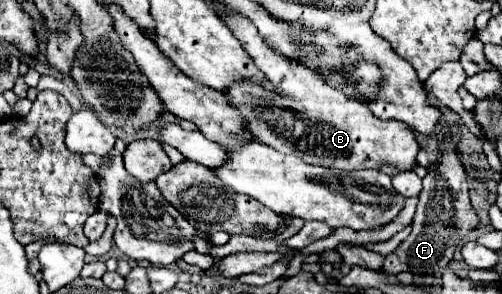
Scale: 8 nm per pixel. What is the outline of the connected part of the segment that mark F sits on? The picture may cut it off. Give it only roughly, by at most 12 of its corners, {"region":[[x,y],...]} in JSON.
{"region":[[452,149],[430,167],[412,233],[384,273],[430,275],[480,225]]}

